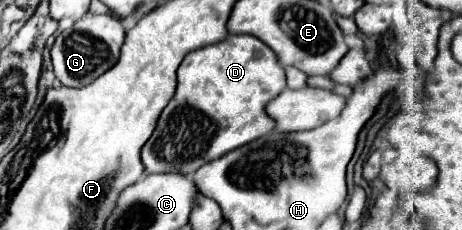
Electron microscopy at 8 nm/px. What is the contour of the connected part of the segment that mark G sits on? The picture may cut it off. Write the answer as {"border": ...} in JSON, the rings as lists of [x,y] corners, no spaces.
{"border":[[[88,16],[78,20],[70,34],[62,32],[58,34],[54,46],[52,46],[52,64],[54,74],[62,82],[62,86],[68,88],[82,88],[92,84],[98,76],[108,72],[120,56],[120,46],[124,42],[124,28],[116,16]]]}

